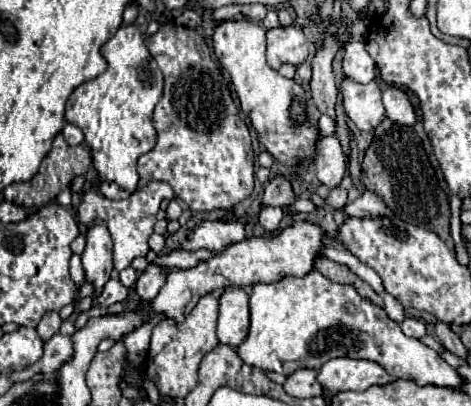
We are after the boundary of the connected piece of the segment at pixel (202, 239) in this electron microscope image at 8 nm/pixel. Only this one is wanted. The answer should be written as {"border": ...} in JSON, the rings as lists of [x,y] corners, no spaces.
{"border":[[[204,221],[200,223],[182,243],[184,251],[208,249],[212,253],[222,253],[228,245],[244,241],[242,221],[222,223],[222,221]]]}

